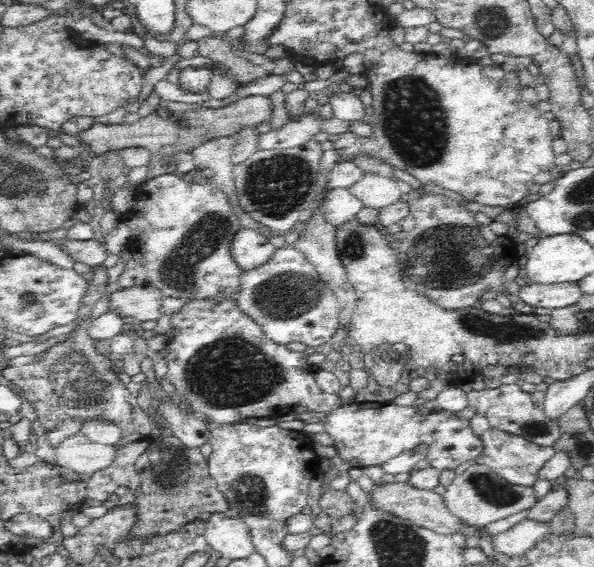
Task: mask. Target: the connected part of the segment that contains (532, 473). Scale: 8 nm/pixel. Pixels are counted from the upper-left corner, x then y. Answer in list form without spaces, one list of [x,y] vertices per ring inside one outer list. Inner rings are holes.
[[[492,429],[484,432],[481,441],[482,452],[478,458],[475,458],[475,462],[488,466],[500,479],[512,485],[523,487],[534,486],[534,482],[539,478],[539,472],[548,464],[557,451],[555,447],[540,446],[535,442],[524,439],[522,436],[512,436],[506,432]]]

